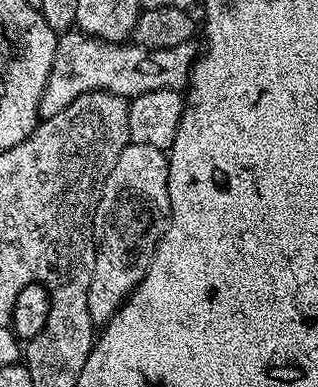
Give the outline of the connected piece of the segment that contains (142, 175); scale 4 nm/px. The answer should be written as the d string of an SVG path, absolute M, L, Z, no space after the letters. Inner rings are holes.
M128 142L122 153L118 153L118 161L114 169L110 169L110 177L106 177L93 217L95 251L89 289L89 313L93 324L103 325L111 321L116 310L142 281L142 277L146 277L146 269L150 269L150 261L154 261L154 253L166 233L168 218L171 216L167 154L154 145Z

